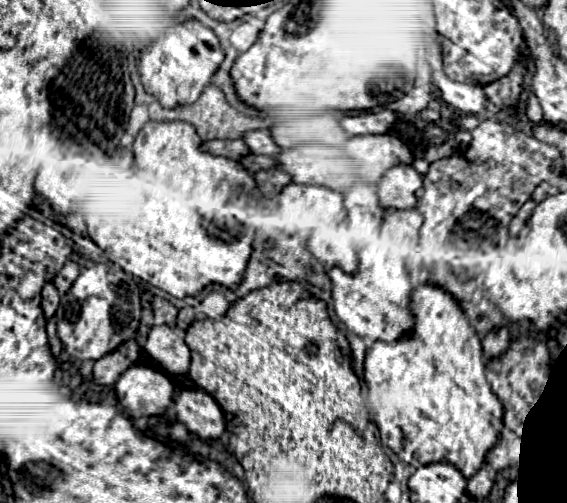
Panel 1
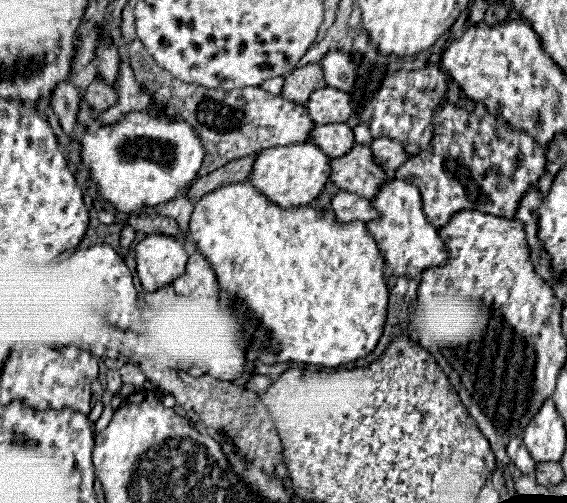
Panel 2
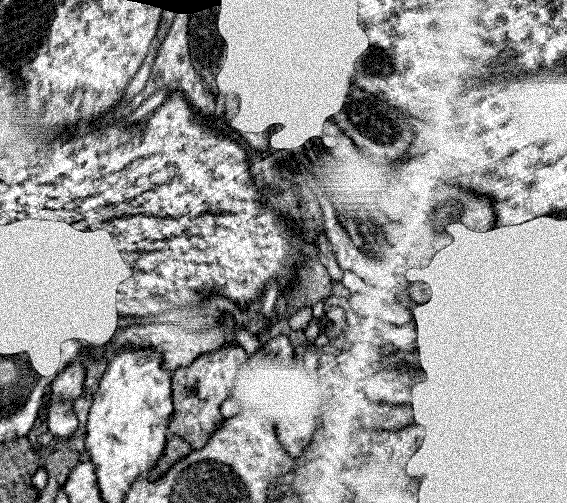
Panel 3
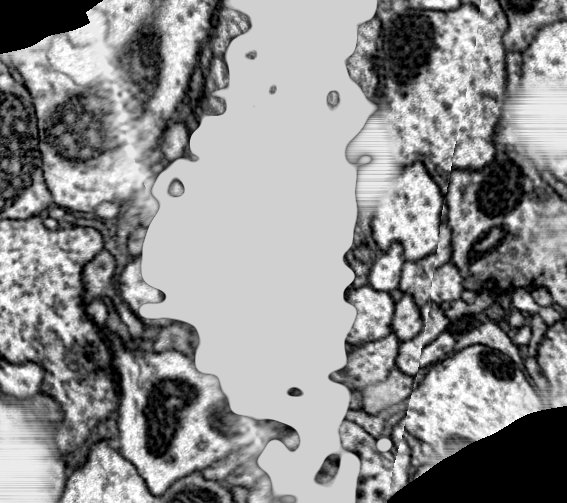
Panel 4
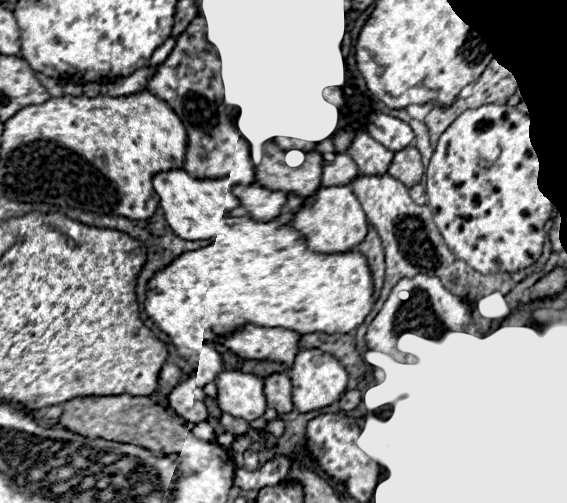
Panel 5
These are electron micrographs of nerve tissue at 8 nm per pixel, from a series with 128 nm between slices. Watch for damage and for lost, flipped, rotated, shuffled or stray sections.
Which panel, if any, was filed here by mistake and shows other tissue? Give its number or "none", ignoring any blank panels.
3

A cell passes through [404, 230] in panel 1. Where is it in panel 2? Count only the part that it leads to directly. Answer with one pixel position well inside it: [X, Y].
[359, 172]

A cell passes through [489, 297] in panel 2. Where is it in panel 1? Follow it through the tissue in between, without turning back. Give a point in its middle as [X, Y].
[427, 396]

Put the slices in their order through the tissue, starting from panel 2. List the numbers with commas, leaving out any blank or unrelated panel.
2, 5, 4, 1

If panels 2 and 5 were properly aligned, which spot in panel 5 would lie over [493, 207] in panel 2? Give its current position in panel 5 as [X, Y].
[187, 101]

